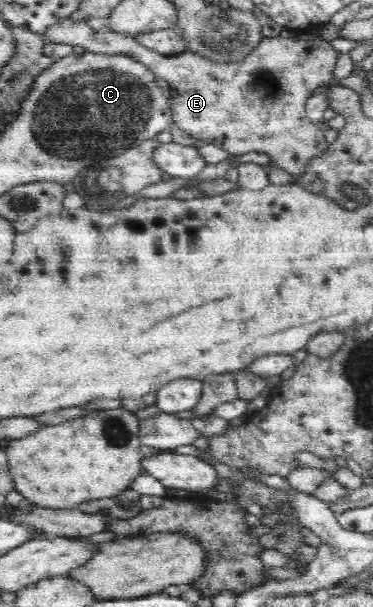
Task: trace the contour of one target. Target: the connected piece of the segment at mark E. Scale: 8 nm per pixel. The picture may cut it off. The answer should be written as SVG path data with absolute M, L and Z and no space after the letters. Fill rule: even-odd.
M70 16L59 20L55 26L45 30L45 36L54 43L81 46L95 54L119 54L131 57L145 65L156 77L159 77L172 94L170 114L172 122L177 124L195 140L207 140L234 155L251 151L268 154L273 162L286 170L293 179L297 178L308 162L316 155L322 155L330 145L325 138L323 124L313 122L306 117L305 107L309 97L321 84L328 84L334 77L333 69L339 53L331 43L321 36L311 40L295 37L264 37L261 44L245 60L232 64L230 62L211 62L198 54L184 50L178 55L165 55L143 46L134 37L109 32L107 28L94 31L86 22L75 22Z

